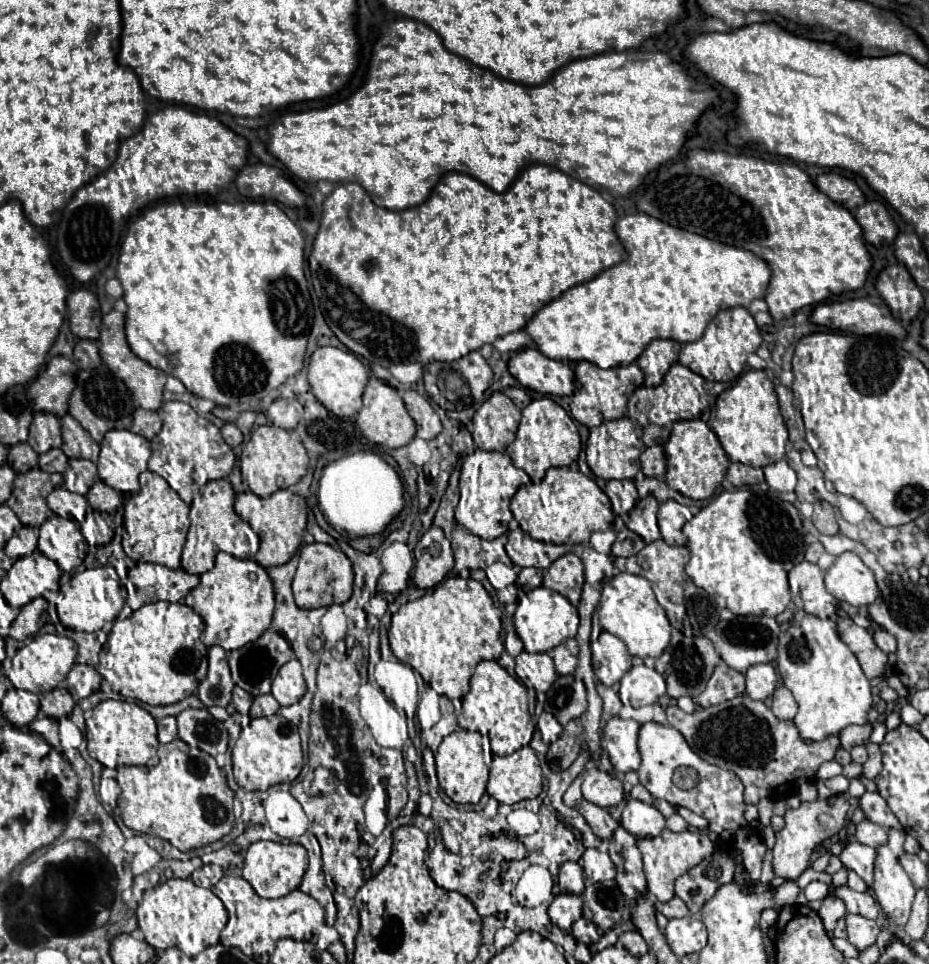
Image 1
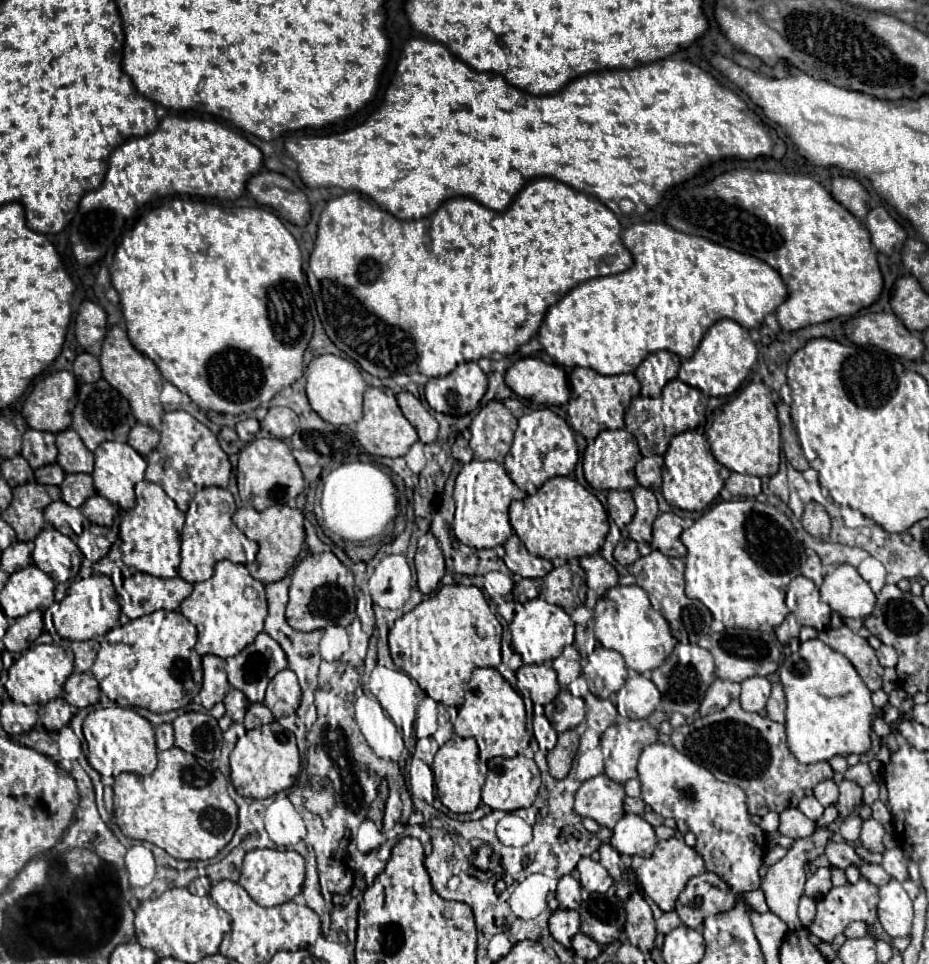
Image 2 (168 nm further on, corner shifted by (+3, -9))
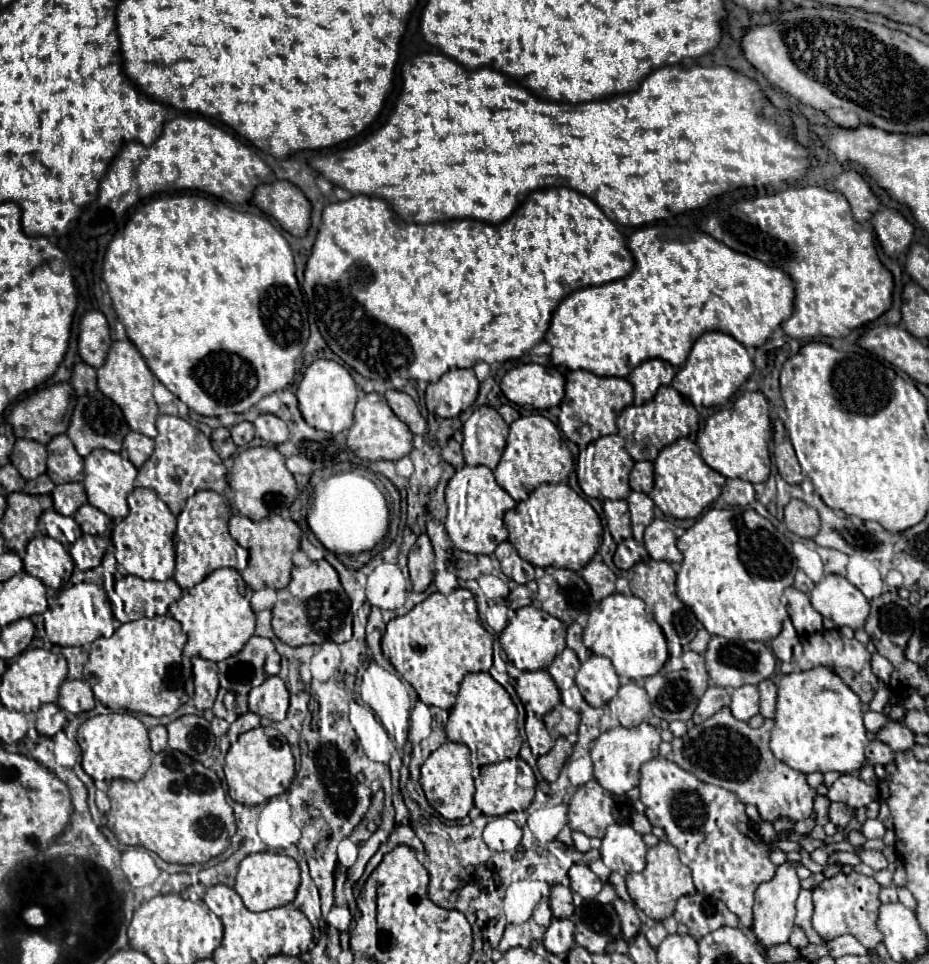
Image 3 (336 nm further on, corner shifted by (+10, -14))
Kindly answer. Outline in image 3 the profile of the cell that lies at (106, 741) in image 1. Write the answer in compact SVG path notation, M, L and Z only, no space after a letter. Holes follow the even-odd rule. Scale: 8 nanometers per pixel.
M130 712L110 713L88 718L77 732L77 742L82 748L82 768L98 784L108 786L116 778L140 780L152 764L154 752L150 750L146 726Z

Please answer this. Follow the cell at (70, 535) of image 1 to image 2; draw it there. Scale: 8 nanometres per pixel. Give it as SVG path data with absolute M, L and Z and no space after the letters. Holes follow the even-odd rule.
M53 527L43 529L37 535L31 557L33 557L33 563L41 571L51 575L57 583L63 583L75 577L83 561L83 553L79 551L79 547Z

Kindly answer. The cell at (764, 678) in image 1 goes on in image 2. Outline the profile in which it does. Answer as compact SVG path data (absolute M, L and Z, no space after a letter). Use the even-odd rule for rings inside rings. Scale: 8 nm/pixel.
M751 677L741 683L741 707L745 711L759 713L771 693L771 683L767 677Z

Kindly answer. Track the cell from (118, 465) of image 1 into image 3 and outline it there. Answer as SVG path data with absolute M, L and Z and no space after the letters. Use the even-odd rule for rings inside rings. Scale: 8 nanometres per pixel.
M92 450L86 458L84 458L84 488L86 488L87 500L96 506L98 510L102 510L106 516L110 516L112 520L116 518L124 518L128 516L127 497L134 490L134 480L136 480L136 468L134 464L110 450Z

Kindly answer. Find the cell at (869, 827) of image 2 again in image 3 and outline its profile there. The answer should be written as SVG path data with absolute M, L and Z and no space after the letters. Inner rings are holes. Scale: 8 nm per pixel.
M866 820L864 826L862 826L862 834L866 836L866 840L872 840L872 838L882 838L886 832L886 828L882 826L880 820Z

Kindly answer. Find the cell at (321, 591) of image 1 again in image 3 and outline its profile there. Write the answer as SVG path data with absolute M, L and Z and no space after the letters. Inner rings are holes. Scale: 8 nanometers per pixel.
M318 560L306 568L292 568L292 580L286 588L278 590L278 600L272 608L272 628L274 634L286 642L288 646L304 646L304 644L320 644L324 640L332 642L346 642L352 638L352 614L350 614L350 600L338 580L338 572L326 562Z

